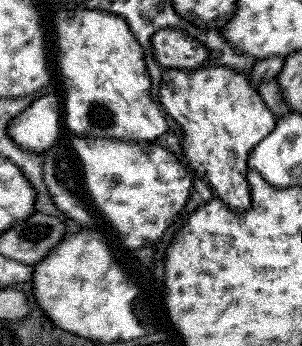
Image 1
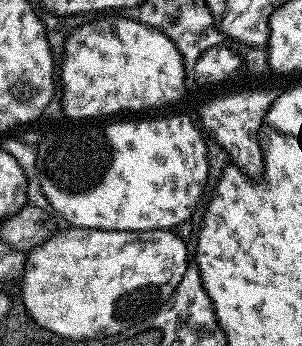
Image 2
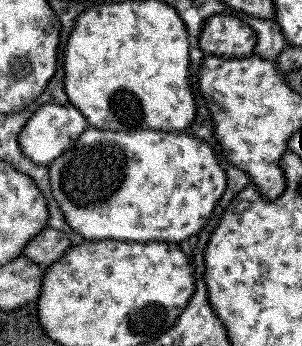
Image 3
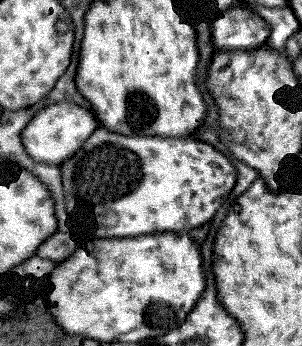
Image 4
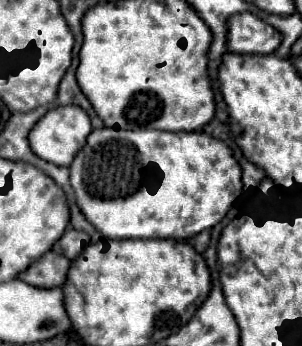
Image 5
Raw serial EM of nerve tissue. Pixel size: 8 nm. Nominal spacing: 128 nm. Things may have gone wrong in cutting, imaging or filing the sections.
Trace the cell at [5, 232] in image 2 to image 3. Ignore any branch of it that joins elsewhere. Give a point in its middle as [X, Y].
[47, 249]

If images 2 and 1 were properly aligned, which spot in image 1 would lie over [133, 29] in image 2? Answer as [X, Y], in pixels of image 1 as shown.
[99, 15]

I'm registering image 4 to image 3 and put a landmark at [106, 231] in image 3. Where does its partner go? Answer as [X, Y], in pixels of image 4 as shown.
[110, 230]

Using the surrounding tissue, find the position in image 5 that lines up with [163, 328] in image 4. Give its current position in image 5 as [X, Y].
[163, 331]

